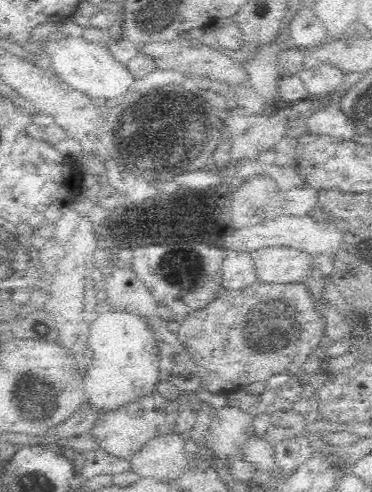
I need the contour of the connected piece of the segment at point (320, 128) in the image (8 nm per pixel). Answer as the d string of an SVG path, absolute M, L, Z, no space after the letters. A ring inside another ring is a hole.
M331 104L312 112L305 121L308 133L338 136L343 140L354 139L355 130L352 123L338 108Z

